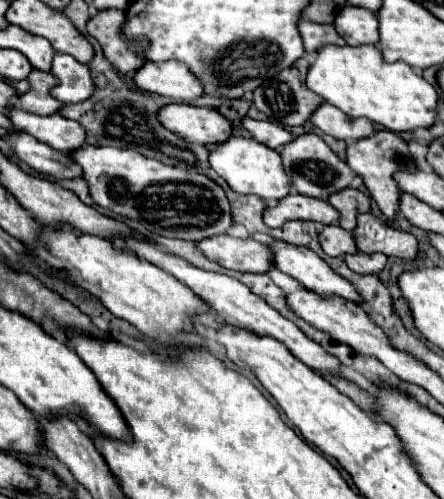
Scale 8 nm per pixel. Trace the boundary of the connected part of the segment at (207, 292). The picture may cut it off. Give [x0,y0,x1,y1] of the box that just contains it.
[126,239,342,375]

